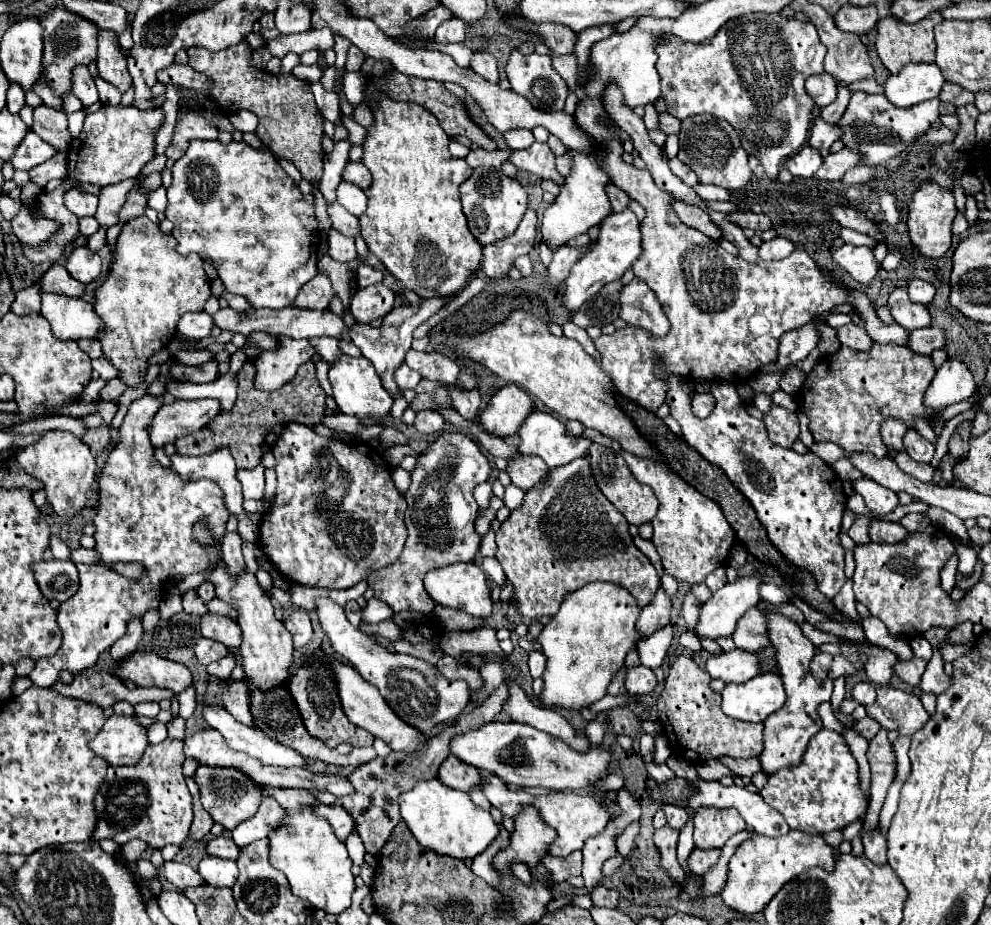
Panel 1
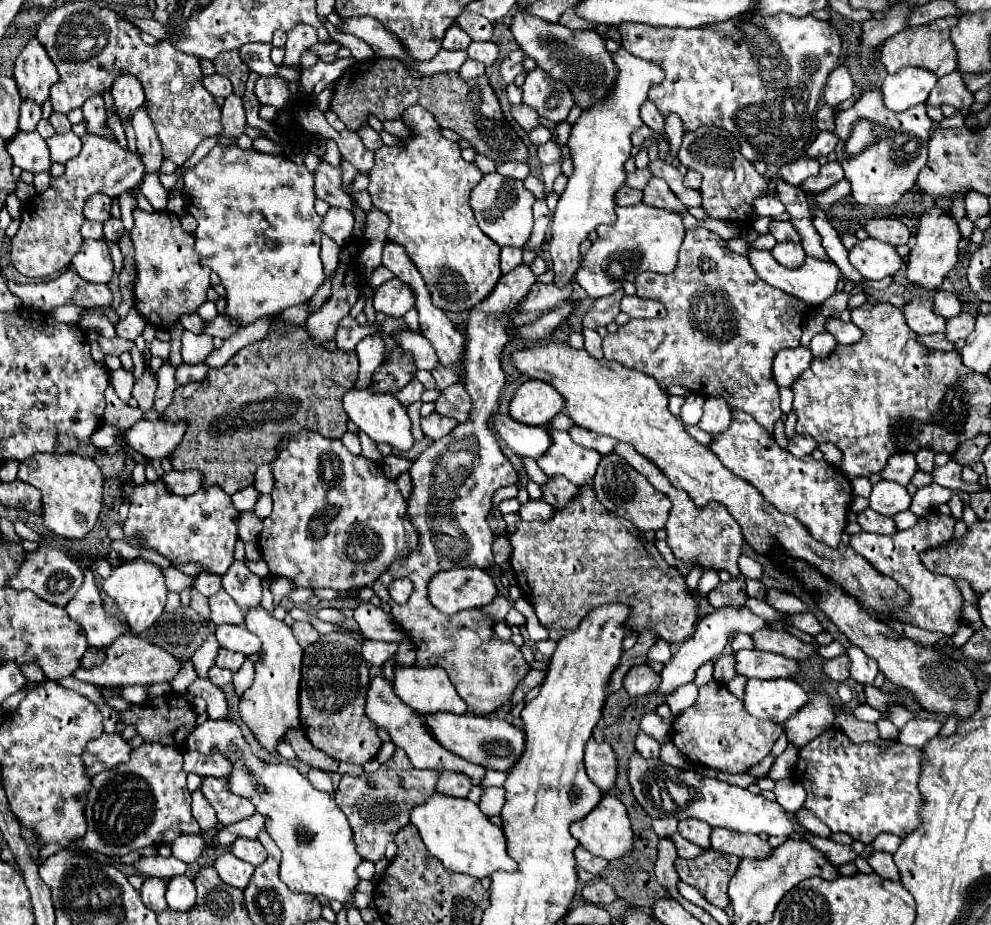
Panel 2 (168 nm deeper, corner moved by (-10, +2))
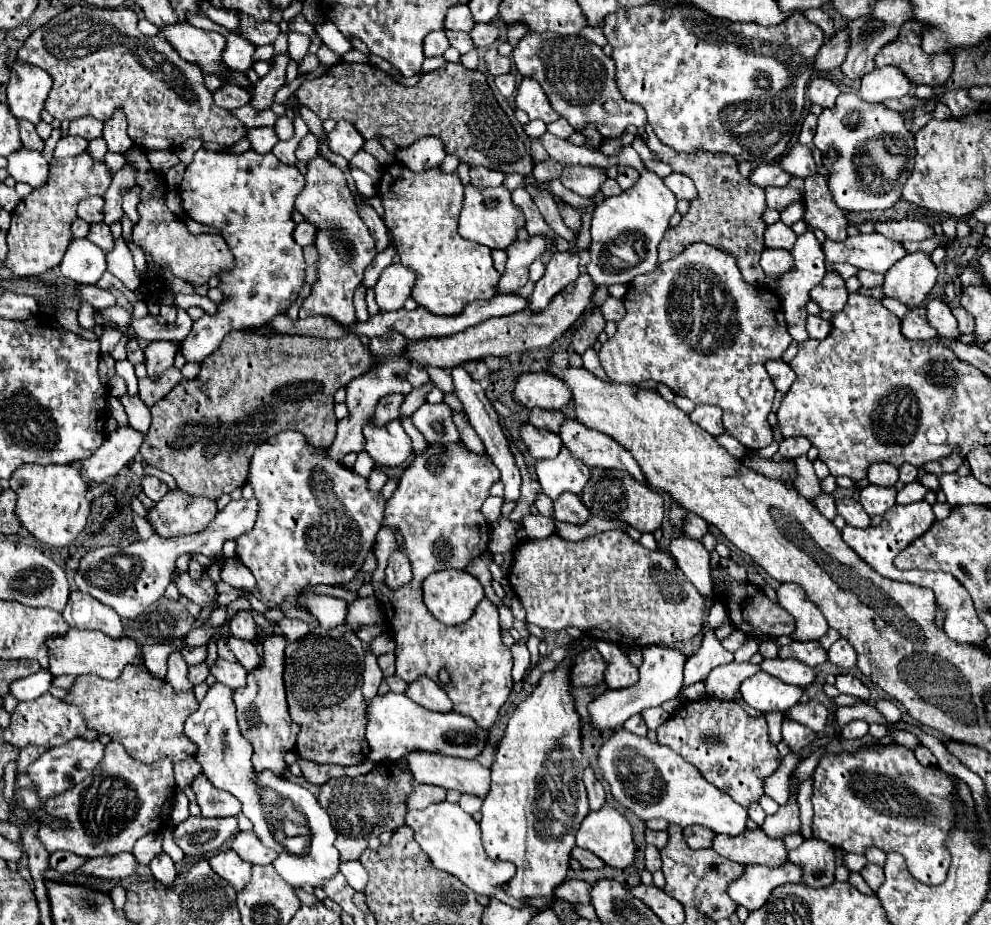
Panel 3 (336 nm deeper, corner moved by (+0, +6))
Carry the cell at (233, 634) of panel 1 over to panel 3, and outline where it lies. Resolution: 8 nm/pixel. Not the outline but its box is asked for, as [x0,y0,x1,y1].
[230,635,262,671]

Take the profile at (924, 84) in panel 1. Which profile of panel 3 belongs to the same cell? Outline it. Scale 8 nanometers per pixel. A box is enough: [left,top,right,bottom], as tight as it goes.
[860,67,912,103]

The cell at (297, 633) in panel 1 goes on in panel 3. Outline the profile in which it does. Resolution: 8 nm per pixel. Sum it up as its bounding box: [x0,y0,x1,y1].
[278,619,310,641]

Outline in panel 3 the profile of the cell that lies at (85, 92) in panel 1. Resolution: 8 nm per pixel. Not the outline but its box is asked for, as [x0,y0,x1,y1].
[70,115,102,141]

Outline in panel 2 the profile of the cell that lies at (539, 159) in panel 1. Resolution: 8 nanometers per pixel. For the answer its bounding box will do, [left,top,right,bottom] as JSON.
[496,161,528,181]

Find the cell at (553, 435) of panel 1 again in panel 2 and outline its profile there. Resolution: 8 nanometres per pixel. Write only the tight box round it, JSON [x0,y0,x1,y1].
[538,429,600,485]

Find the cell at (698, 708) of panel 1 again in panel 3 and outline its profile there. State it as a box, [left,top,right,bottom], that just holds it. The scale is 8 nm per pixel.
[658,697,780,809]

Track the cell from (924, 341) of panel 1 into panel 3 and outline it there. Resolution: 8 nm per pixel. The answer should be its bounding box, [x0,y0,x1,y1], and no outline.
[952,307,974,333]

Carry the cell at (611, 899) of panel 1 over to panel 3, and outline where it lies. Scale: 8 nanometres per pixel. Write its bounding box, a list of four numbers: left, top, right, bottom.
[554,879,590,903]

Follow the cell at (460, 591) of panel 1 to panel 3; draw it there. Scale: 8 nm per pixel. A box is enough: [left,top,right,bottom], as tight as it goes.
[424,571,482,625]

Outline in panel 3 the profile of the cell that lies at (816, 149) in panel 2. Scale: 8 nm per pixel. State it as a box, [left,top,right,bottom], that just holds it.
[780,143,816,177]

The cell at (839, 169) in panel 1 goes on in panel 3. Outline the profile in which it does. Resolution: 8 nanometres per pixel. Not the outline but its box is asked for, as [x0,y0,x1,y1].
[766,179,802,211]

